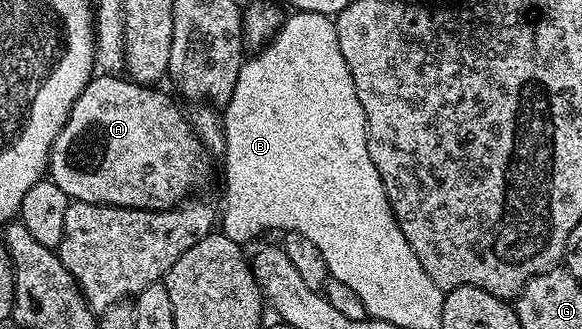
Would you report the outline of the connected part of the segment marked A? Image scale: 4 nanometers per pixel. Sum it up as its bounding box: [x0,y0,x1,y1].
[48,72,207,210]

